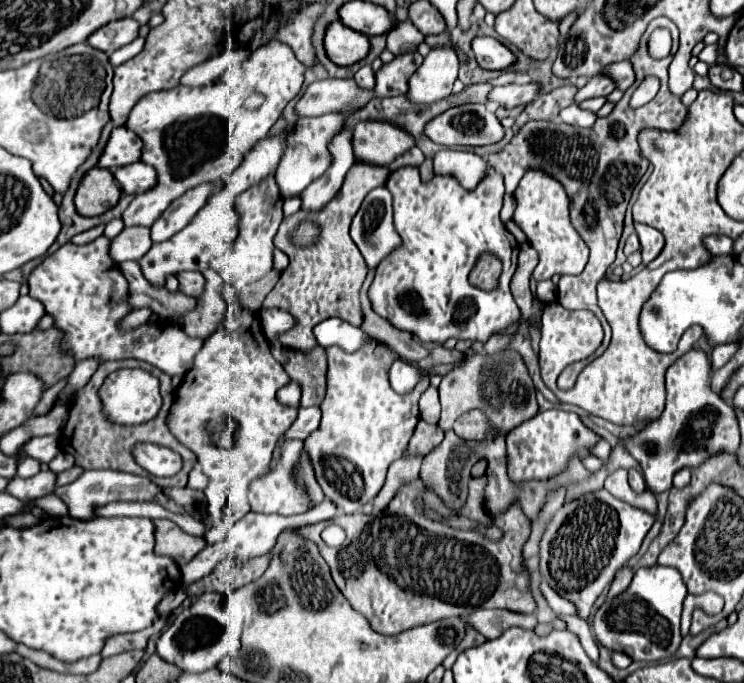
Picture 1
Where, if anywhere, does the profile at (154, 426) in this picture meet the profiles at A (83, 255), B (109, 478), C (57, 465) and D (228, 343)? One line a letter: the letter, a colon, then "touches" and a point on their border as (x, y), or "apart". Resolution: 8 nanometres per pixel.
A: touches (139, 359)
B: touches (126, 471)
C: touches (73, 456)
D: touches (174, 434)

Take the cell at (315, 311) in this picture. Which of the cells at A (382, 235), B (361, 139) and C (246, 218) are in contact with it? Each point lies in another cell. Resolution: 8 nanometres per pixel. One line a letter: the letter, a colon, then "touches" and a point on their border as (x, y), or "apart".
A: touches (356, 243)
B: touches (371, 164)
C: touches (276, 232)

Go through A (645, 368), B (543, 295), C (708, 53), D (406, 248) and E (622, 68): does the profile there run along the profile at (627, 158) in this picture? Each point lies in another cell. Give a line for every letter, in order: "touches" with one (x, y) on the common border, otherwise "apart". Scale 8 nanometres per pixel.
A: touches (608, 325)
B: touches (556, 292)
C: apart
D: touches (502, 176)
E: touches (634, 73)

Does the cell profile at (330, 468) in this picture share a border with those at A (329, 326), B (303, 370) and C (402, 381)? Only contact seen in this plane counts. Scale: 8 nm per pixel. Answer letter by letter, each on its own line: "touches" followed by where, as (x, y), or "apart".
A: touches (347, 351)
B: touches (325, 377)
C: touches (392, 386)

